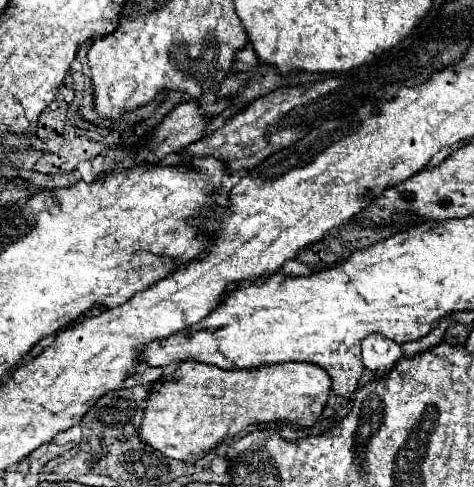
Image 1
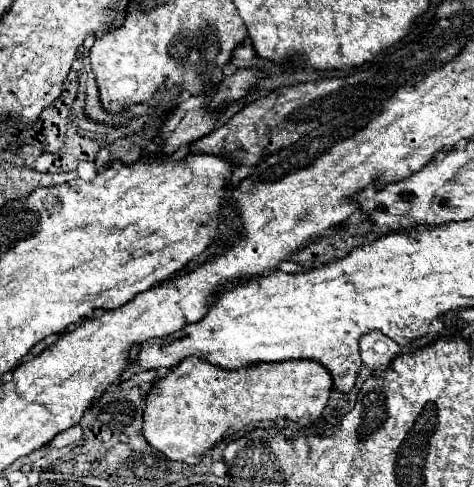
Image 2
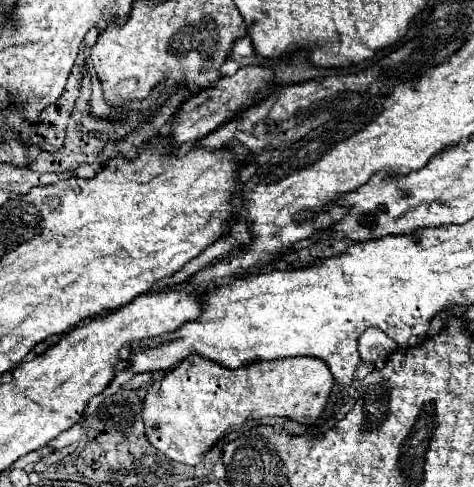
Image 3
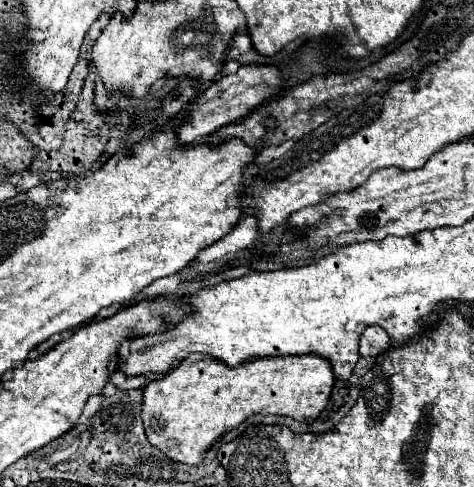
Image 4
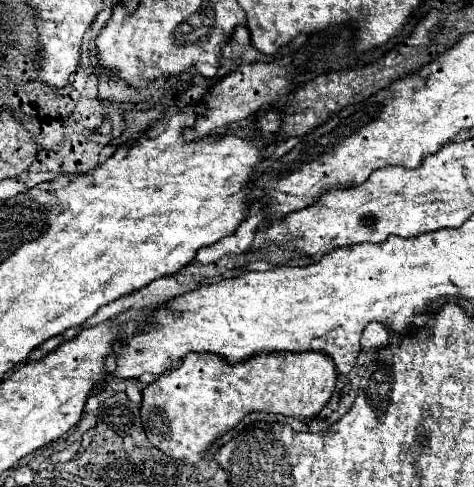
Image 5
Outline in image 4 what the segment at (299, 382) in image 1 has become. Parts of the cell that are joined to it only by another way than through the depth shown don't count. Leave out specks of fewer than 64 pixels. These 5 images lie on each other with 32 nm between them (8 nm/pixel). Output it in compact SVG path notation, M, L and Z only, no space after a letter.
M192 354L178 368L144 388L142 420L154 448L182 464L200 464L218 438L254 414L278 414L298 420L298 406L312 406L312 422L326 408L334 386L328 360L312 354L260 358L228 368L210 356Z

